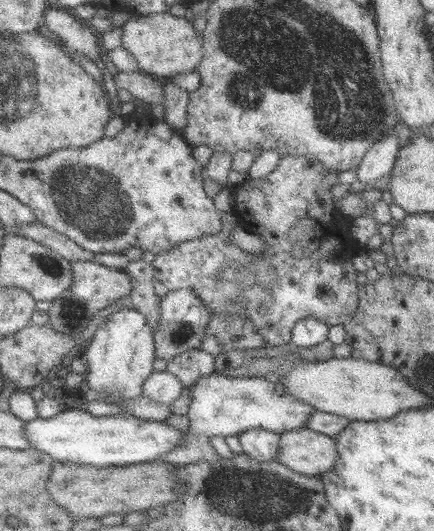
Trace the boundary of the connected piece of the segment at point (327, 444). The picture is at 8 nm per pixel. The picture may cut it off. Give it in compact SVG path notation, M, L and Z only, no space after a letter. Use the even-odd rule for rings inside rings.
M307 427L281 434L278 460L303 475L319 476L333 469L339 461L338 442Z

